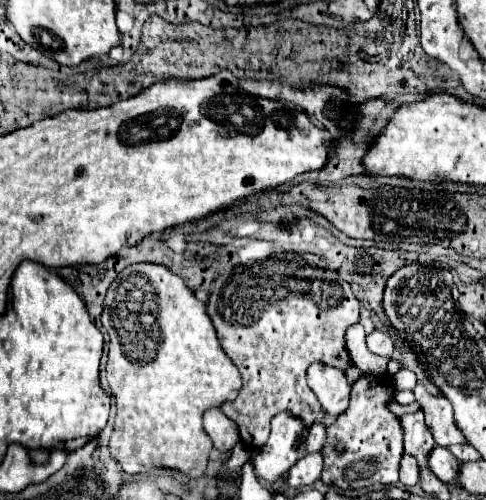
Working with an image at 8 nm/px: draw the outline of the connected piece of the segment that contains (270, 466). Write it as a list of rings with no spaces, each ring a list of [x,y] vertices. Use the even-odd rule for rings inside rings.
[[[279,413],[271,419],[271,435],[267,443],[251,455],[253,471],[257,477],[273,483],[285,477],[291,465],[305,455],[305,425],[289,417],[289,413]]]

